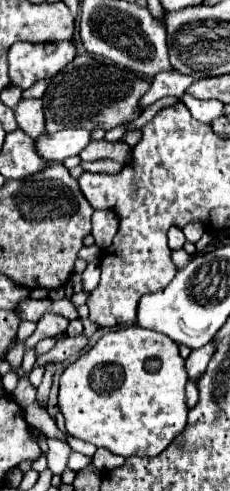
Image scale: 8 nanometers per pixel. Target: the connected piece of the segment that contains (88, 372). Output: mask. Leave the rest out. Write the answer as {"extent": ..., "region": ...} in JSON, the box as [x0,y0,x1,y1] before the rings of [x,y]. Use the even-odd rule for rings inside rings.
{"extent":[59,325,187,457],"region":[[[131,325],[105,333],[95,343],[95,347],[91,347],[85,355],[81,355],[63,371],[59,381],[59,409],[65,417],[67,431],[77,439],[89,441],[95,447],[105,447],[111,453],[123,457],[155,457],[183,431],[187,423],[185,383],[185,361],[179,355],[177,343],[167,335]]]}

